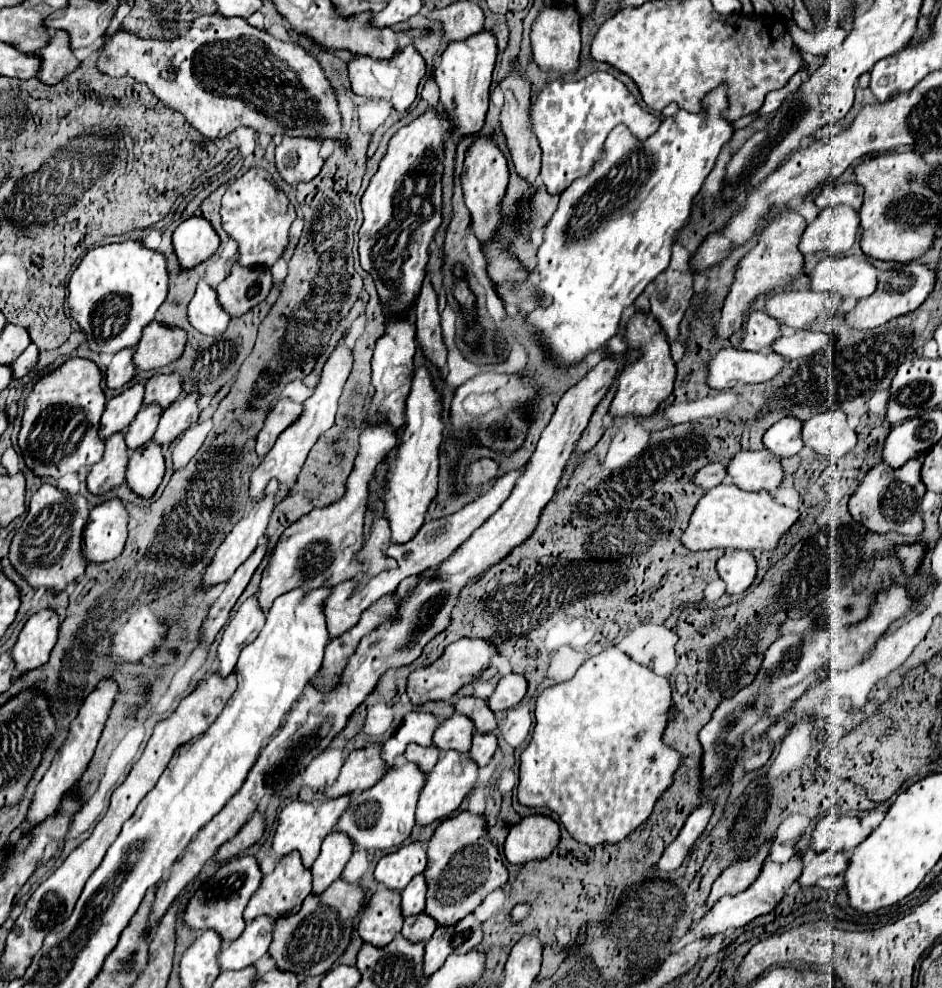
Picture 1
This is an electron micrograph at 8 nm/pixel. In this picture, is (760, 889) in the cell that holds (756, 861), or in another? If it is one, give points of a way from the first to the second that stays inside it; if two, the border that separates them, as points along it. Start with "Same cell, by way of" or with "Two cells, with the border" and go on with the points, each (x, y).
Two cells, with the border (702, 913), (717, 905), (722, 897), (734, 896), (746, 890), (761, 874), (761, 868), (765, 861)

